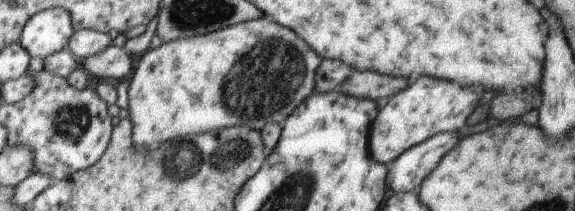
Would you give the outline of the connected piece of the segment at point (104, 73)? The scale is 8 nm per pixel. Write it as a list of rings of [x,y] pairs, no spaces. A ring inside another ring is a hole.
[[[110,46],[97,55],[81,59],[80,63],[91,75],[101,80],[121,81],[133,71],[130,55],[123,47]]]

